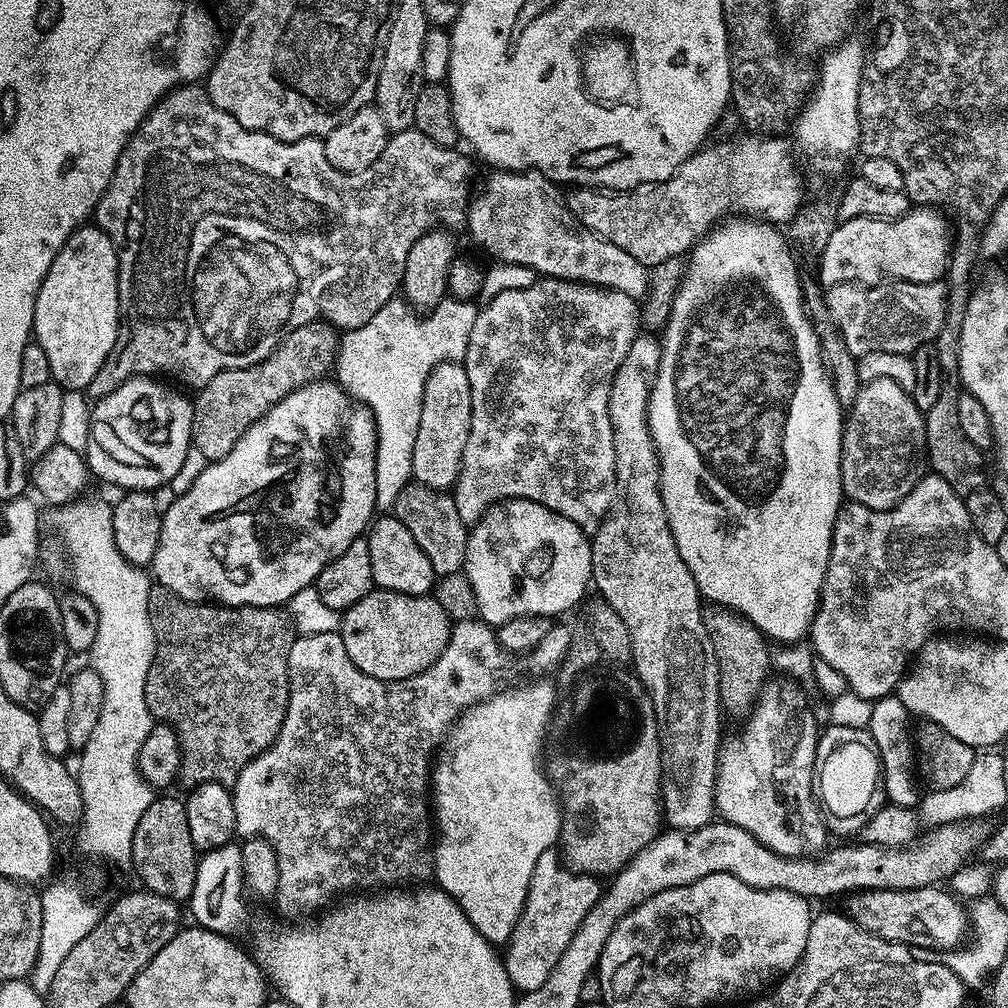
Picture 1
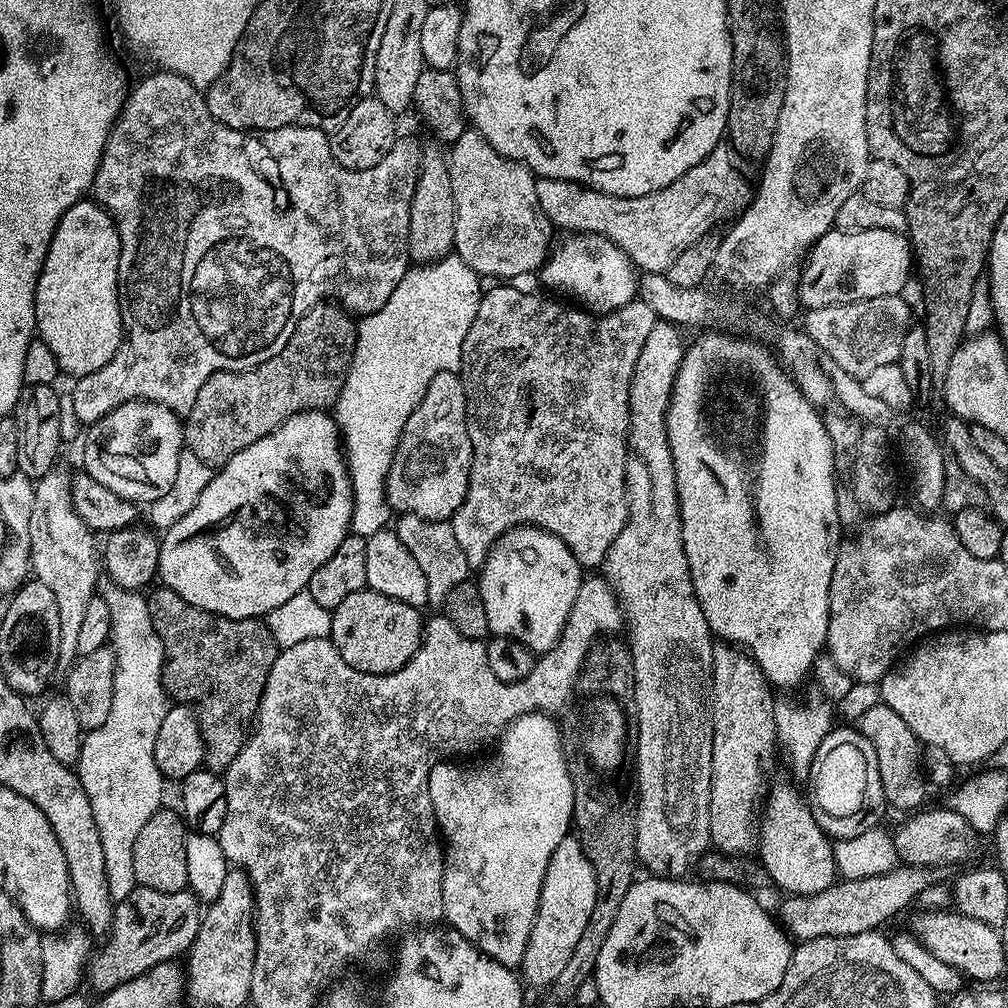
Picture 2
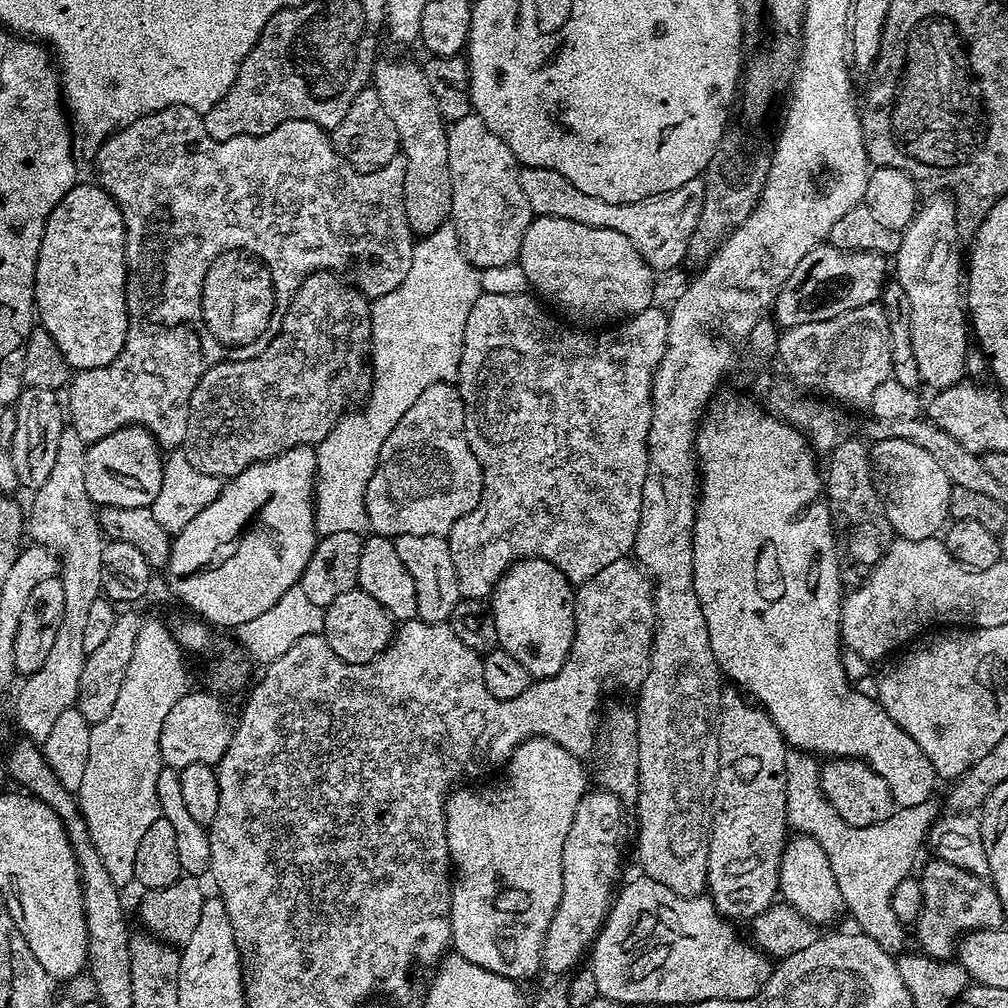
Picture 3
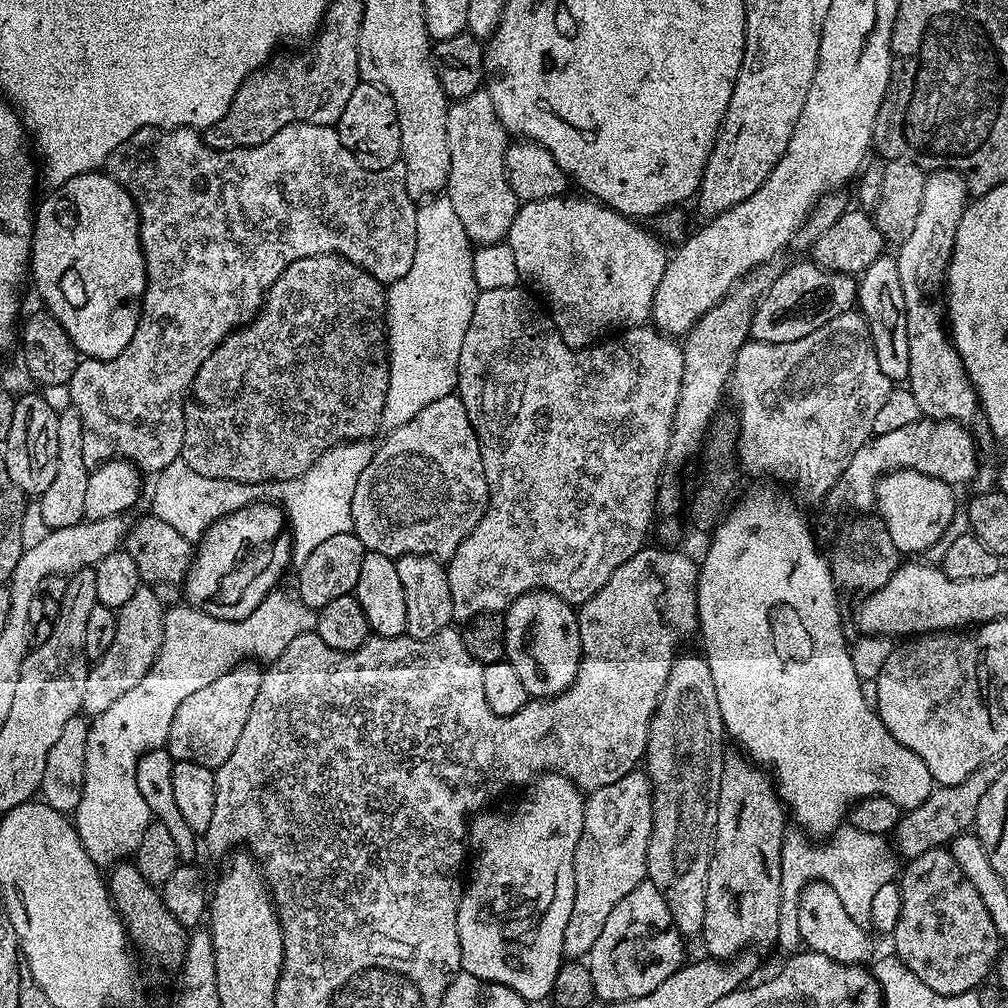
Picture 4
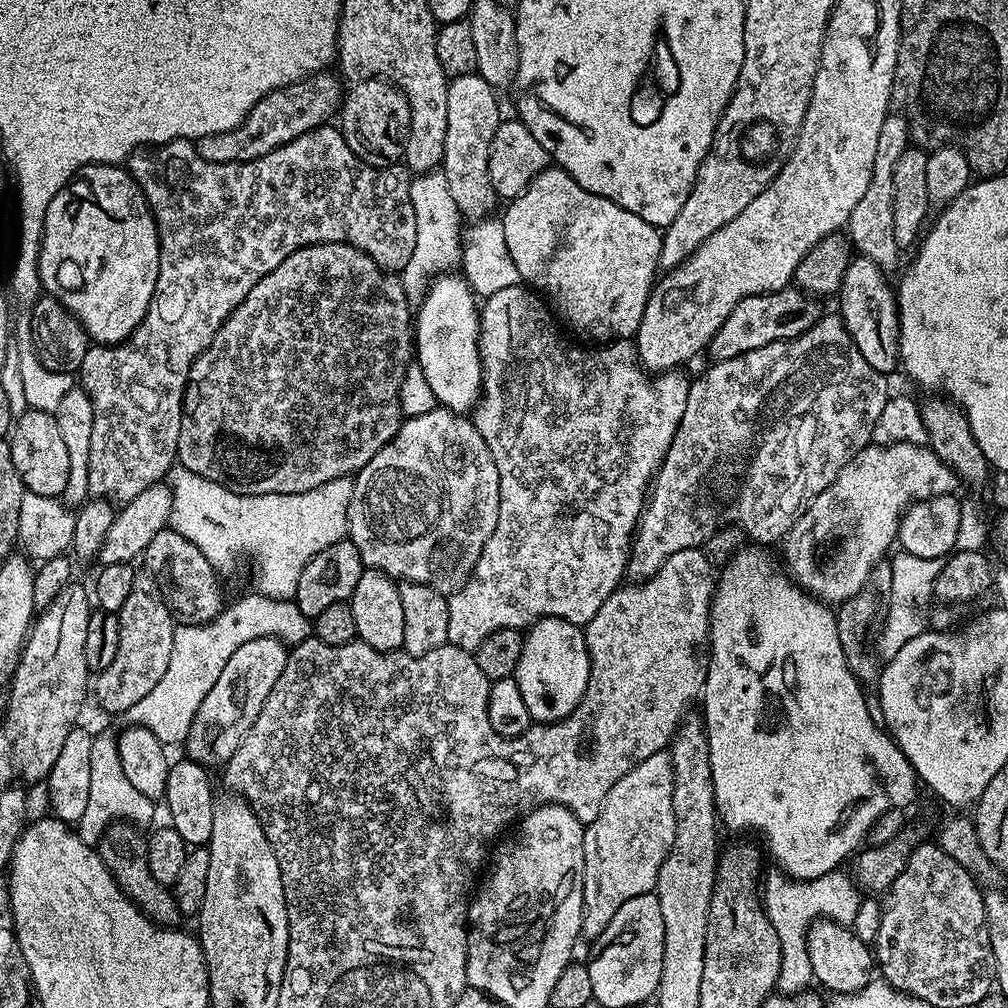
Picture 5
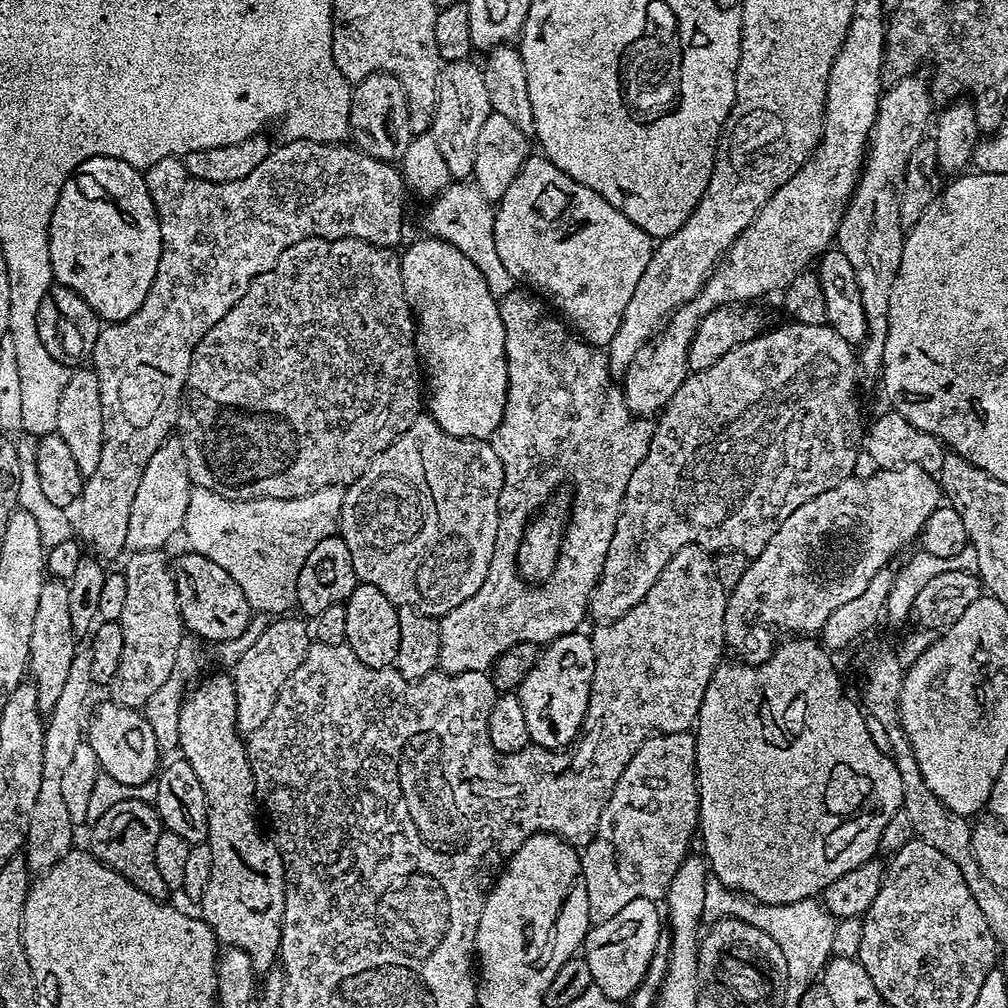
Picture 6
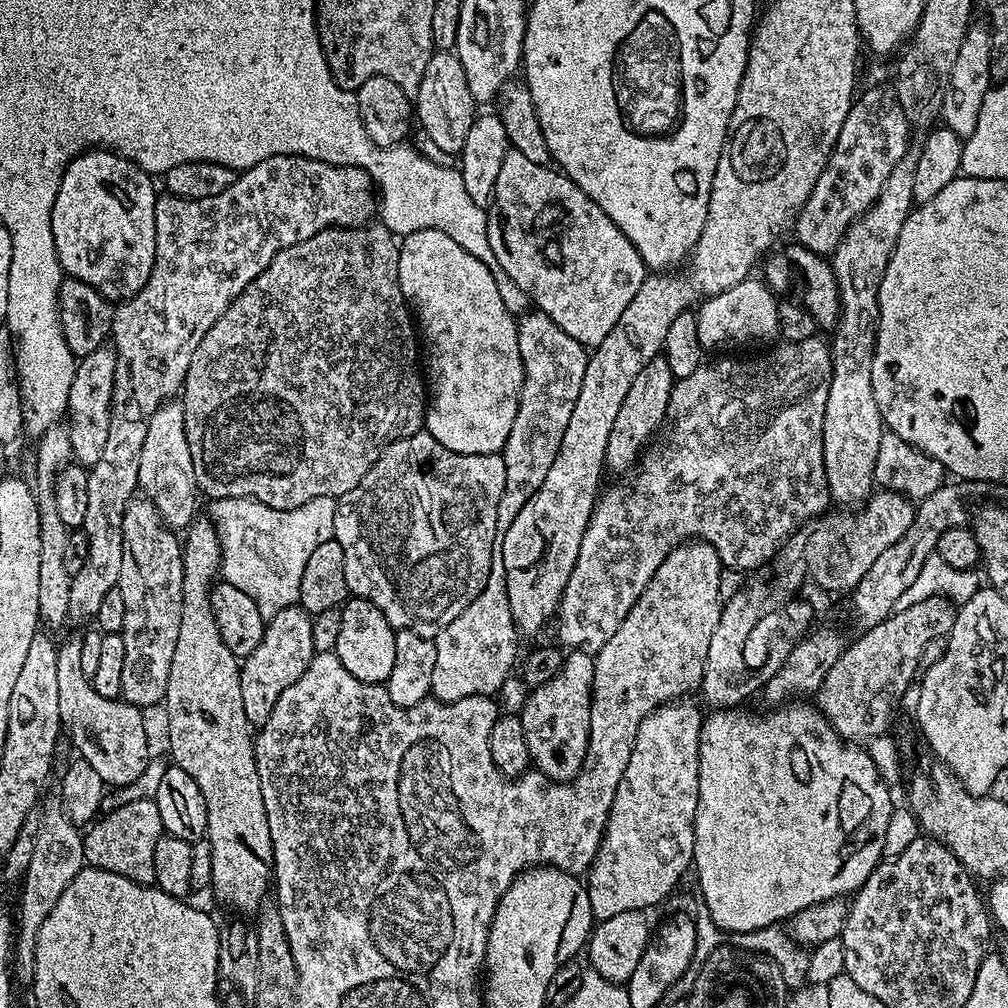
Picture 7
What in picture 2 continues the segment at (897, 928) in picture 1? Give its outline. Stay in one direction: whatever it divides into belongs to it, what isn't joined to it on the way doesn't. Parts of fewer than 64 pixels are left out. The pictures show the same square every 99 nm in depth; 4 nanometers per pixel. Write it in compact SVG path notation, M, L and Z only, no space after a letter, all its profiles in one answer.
M955 910L917 911L912 920L911 935L915 936L919 947L930 950L938 962L946 962L972 982L996 982L1004 972L1006 949L1002 946L999 931L978 918L970 918Z

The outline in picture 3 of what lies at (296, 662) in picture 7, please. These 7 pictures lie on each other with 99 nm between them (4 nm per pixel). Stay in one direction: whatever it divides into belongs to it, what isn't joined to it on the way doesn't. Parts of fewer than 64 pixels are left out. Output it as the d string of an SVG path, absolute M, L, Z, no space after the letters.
M189 690L174 702L170 714L166 714L160 735L160 758L167 767L179 770L195 764L219 765L232 745L234 716L228 713L227 706L220 701L223 699L215 691L207 691Z

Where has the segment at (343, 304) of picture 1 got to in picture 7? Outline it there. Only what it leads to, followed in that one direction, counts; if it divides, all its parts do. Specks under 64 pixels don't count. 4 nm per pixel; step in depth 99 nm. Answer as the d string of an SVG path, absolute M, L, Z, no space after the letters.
M275 156L274 158L266 158L266 162L258 162L253 168L243 169L237 175L234 183L226 190L222 190L222 194L214 194L210 198L187 200L181 196L171 194L157 195L154 270L150 270L150 278L146 282L146 286L142 286L142 290L138 290L138 294L134 294L131 300L127 302L120 302L115 305L116 313L114 314L112 335L110 337L111 347L116 354L110 438L106 438L106 450L102 450L102 458L98 458L98 462L88 468L86 518L84 519L84 527L82 529L86 534L88 553L86 554L86 562L79 570L72 573L70 604L67 617L69 621L91 621L98 614L98 606L102 606L102 598L106 598L106 594L110 594L110 590L117 587L120 583L120 575L122 574L122 546L124 545L120 527L122 526L124 511L128 509L129 502L133 500L138 492L138 458L142 450L142 442L146 438L148 417L152 416L154 410L158 410L161 404L173 399L183 389L186 370L190 370L190 358L194 358L194 350L198 350L198 342L202 342L202 338L206 338L206 330L210 330L210 326L214 326L214 322L218 322L218 318L222 318L222 314L226 314L230 302L234 302L234 298L238 298L238 294L242 294L242 290L246 290L246 286L250 286L250 282L254 282L254 278L258 278L258 274L262 274L262 270L266 270L266 266L270 266L272 259L283 248L289 248L298 242L306 242L306 238L314 238L314 234L318 234L324 228L359 228L369 223L377 215L377 212L378 193L372 179L362 169L336 168L333 164L318 162L314 158L306 158L305 156Z

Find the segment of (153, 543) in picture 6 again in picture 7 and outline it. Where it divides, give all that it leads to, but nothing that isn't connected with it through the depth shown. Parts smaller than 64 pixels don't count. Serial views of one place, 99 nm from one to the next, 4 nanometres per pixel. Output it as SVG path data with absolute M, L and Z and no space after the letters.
M173 398L160 405L154 414L148 417L146 438L142 442L142 450L138 458L138 485L143 495L158 510L165 524L173 530L187 529L197 519L196 496L198 489L194 478L194 462L190 459L190 442L186 442L186 422L184 421L184 405L179 399Z

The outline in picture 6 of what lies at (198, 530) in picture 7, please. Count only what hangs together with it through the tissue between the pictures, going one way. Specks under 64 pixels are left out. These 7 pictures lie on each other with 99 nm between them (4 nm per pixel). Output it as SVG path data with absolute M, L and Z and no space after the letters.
M227 671L207 676L185 695L184 705L178 714L178 752L183 760L190 762L194 774L198 774L198 782L202 782L208 807L206 843L210 846L210 854L214 854L210 882L206 882L206 890L198 901L198 912L221 945L245 951L253 971L263 974L274 967L280 955L284 921L284 863L280 849L267 835L264 837L260 833L260 824L256 821L258 789L248 761L245 737L236 729L236 687Z

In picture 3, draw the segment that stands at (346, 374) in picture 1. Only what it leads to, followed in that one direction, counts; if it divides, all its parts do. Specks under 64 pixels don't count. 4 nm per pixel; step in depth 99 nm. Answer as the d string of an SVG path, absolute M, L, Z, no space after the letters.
M446 223L413 243L410 271L402 278L402 286L371 301L370 387L364 409L341 416L330 434L315 445L314 519L320 536L369 531L364 499L382 446L390 430L398 426L398 418L414 406L426 386L459 377L466 318L481 291L480 272L466 258L455 227Z

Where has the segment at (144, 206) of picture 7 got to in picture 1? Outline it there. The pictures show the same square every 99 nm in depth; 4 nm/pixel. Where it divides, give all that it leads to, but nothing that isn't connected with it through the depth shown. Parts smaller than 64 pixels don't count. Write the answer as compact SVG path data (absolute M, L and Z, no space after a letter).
M81 226L72 232L68 241L62 246L62 250L58 250L58 254L52 259L50 270L38 290L38 298L34 306L34 322L32 323L35 343L40 344L42 350L46 350L46 358L50 362L52 380L69 392L79 392L88 389L90 382L94 379L94 374L98 374L98 370L102 370L102 362L106 362L110 350L116 347L116 339L120 333L120 303L118 302L118 266L120 265L120 257L116 247L112 244L112 240L100 227L88 227L89 226Z

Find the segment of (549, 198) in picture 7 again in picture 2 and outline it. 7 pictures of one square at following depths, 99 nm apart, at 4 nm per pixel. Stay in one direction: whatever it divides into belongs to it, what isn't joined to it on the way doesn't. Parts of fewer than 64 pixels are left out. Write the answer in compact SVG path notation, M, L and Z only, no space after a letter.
M572 234L564 239L568 240L561 244L559 241L549 251L544 265L538 269L541 285L545 289L553 288L561 292L556 294L571 298L593 314L613 312L637 299L638 272L622 249L600 236Z

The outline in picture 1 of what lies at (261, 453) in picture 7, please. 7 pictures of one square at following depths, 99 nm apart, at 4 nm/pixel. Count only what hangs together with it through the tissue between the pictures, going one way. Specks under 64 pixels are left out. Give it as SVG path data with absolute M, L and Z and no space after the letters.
M327 320L298 326L262 362L249 368L223 368L192 400L192 447L202 450L205 461L226 458L234 442L261 420L282 398L307 384L325 379L335 369L341 333Z

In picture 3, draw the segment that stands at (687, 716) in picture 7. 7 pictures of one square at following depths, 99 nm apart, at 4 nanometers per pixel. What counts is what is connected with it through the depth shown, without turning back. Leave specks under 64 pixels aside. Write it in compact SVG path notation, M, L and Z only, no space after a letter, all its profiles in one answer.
M585 791L578 802L574 822L570 822L570 834L566 834L566 846L562 846L562 898L550 922L550 930L546 930L542 961L545 973L571 973L583 956L585 959L586 953L596 943L596 935L603 928L614 899L616 875L620 872L620 848L616 845L620 832L616 827L620 824L622 805L614 794L595 791Z

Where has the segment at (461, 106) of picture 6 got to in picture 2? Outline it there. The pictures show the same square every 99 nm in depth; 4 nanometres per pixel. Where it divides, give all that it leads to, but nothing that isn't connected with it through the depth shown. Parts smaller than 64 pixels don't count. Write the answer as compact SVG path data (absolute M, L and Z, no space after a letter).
M469 130L450 146L448 156L450 186L454 190L456 221L454 222L454 252L466 266L480 273L481 277L501 276L501 281L511 281L514 274L536 272L547 260L553 247L554 225L548 220L538 200L537 177L516 160L506 158L486 142L480 132Z

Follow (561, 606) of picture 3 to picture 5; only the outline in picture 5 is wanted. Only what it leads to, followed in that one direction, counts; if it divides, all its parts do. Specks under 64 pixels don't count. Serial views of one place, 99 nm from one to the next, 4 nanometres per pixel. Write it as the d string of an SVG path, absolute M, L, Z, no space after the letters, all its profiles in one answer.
M543 616L531 625L524 632L522 654L518 654L518 666L514 675L518 682L518 690L522 690L526 710L530 710L533 721L537 724L556 724L570 715L578 706L578 702L582 702L582 694L586 694L591 669L592 663L588 657L588 647L581 625L571 624L557 616Z

